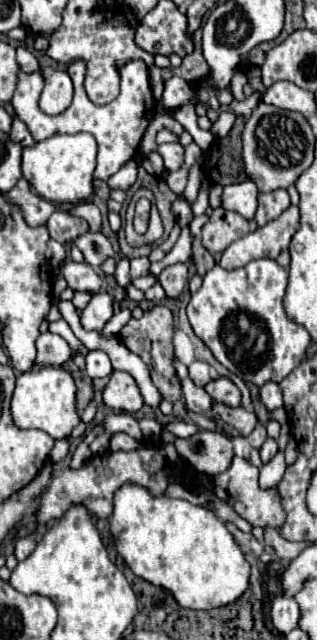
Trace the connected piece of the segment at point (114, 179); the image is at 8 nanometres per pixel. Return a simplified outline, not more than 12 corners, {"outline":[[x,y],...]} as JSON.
{"outline":[[131,159],[109,177],[111,189],[129,189],[137,179],[137,163]]}

